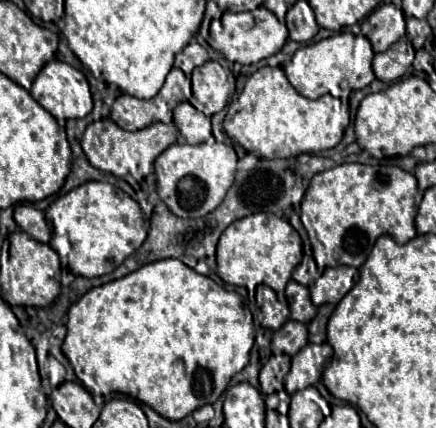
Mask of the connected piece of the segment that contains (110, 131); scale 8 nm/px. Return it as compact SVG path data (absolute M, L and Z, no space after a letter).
M100 119L86 127L84 137L82 137L82 149L88 157L88 161L96 169L124 179L134 189L136 182L142 181L146 175L150 175L154 171L156 157L166 147L176 143L176 137L178 137L178 129L172 123L170 125L154 123L140 131L124 131L112 119Z

